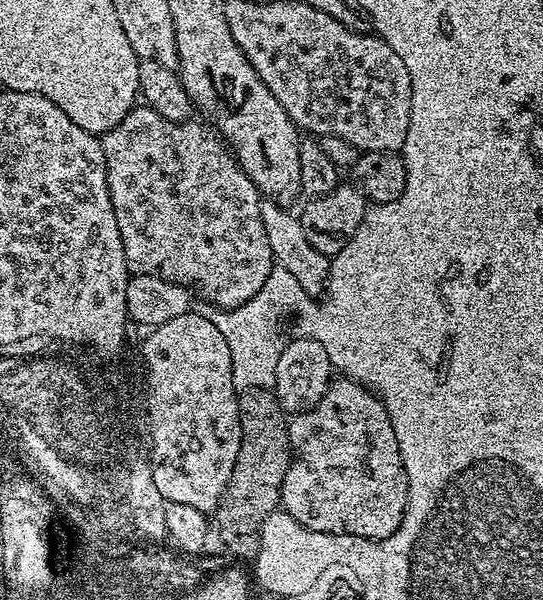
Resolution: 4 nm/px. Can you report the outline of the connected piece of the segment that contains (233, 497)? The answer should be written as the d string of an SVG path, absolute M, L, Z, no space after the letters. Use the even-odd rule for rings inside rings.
M261 387L239 394L239 419L241 420L241 448L237 464L229 476L229 484L213 515L217 538L227 545L231 554L255 560L261 544L261 528L271 513L278 511L283 497L285 472L291 467L291 441L287 424L289 415L278 403L274 389Z

